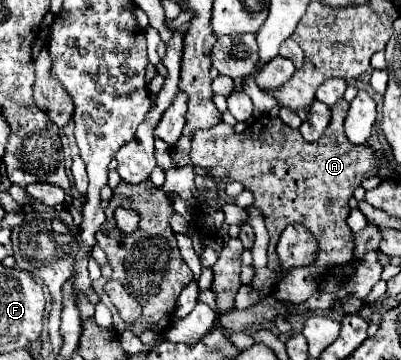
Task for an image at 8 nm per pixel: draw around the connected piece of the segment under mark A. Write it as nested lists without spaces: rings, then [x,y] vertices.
[[[340,99],[334,107],[332,107],[332,121],[326,127],[326,133],[314,141],[308,143],[304,141],[304,137],[300,135],[298,129],[288,127],[280,117],[268,117],[262,115],[258,117],[244,133],[234,133],[234,129],[226,123],[218,123],[216,127],[210,129],[200,129],[192,133],[192,149],[190,149],[190,159],[194,165],[198,167],[206,167],[210,169],[210,177],[214,181],[220,179],[228,179],[228,181],[240,181],[248,191],[254,193],[254,205],[258,209],[264,211],[266,215],[266,229],[270,233],[270,245],[268,245],[268,267],[270,269],[278,269],[278,255],[276,255],[276,243],[280,233],[286,229],[286,225],[290,223],[302,223],[306,225],[314,237],[320,243],[320,251],[318,251],[318,259],[312,267],[302,267],[296,271],[288,271],[284,275],[284,279],[276,285],[274,289],[274,297],[282,299],[282,301],[290,301],[290,303],[304,303],[316,289],[318,283],[316,279],[334,265],[344,265],[352,259],[352,251],[354,251],[354,237],[350,227],[346,225],[350,207],[348,207],[348,199],[352,197],[352,191],[356,187],[360,187],[360,183],[372,175],[376,175],[376,165],[382,159],[376,151],[372,151],[370,147],[362,145],[352,145],[346,135],[344,135],[344,117],[348,113],[348,103],[344,99]]]

